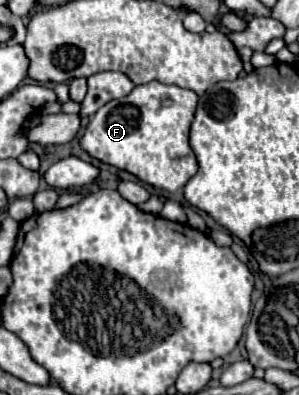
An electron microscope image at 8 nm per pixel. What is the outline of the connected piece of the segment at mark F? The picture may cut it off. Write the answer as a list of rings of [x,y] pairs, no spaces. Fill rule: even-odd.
[[[158,81],[136,85],[130,95],[106,103],[90,117],[80,145],[90,157],[124,169],[146,185],[174,193],[182,189],[198,171],[196,155],[188,143],[188,131],[194,119],[196,103],[198,95],[192,89]],[[162,99],[170,99],[172,103],[164,105]]]

